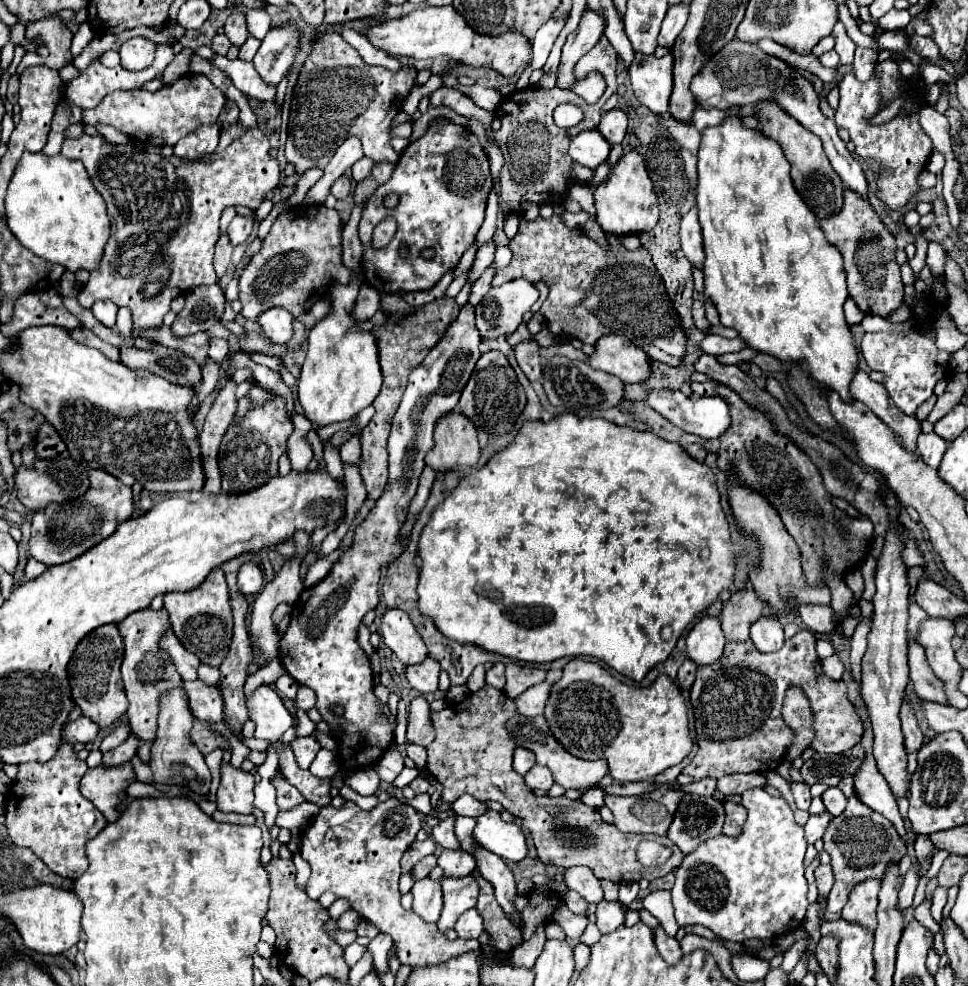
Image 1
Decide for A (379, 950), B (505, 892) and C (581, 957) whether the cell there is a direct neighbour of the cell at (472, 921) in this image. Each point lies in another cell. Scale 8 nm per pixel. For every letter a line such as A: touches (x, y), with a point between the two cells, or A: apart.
A: apart
B: apart
C: apart

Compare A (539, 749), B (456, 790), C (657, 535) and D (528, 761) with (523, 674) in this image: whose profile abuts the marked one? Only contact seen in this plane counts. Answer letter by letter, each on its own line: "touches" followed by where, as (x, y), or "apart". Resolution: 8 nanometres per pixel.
A: apart
B: touches (508, 695)
C: touches (533, 664)
D: apart

